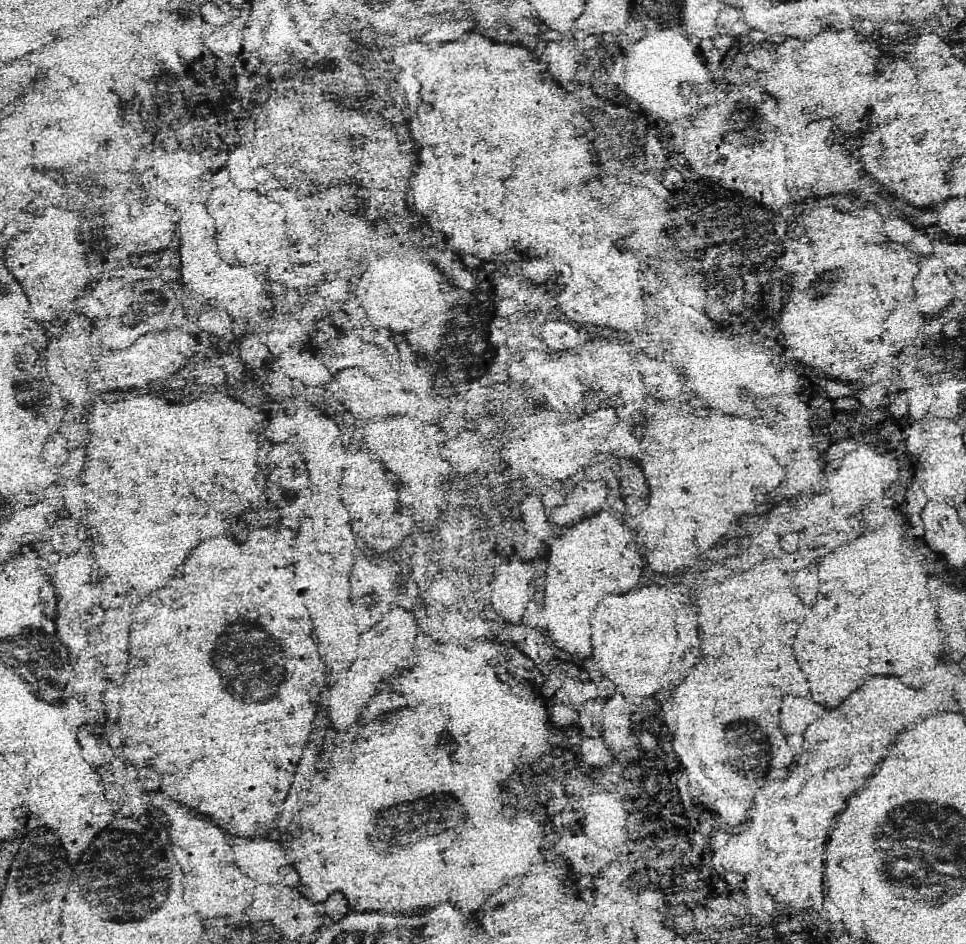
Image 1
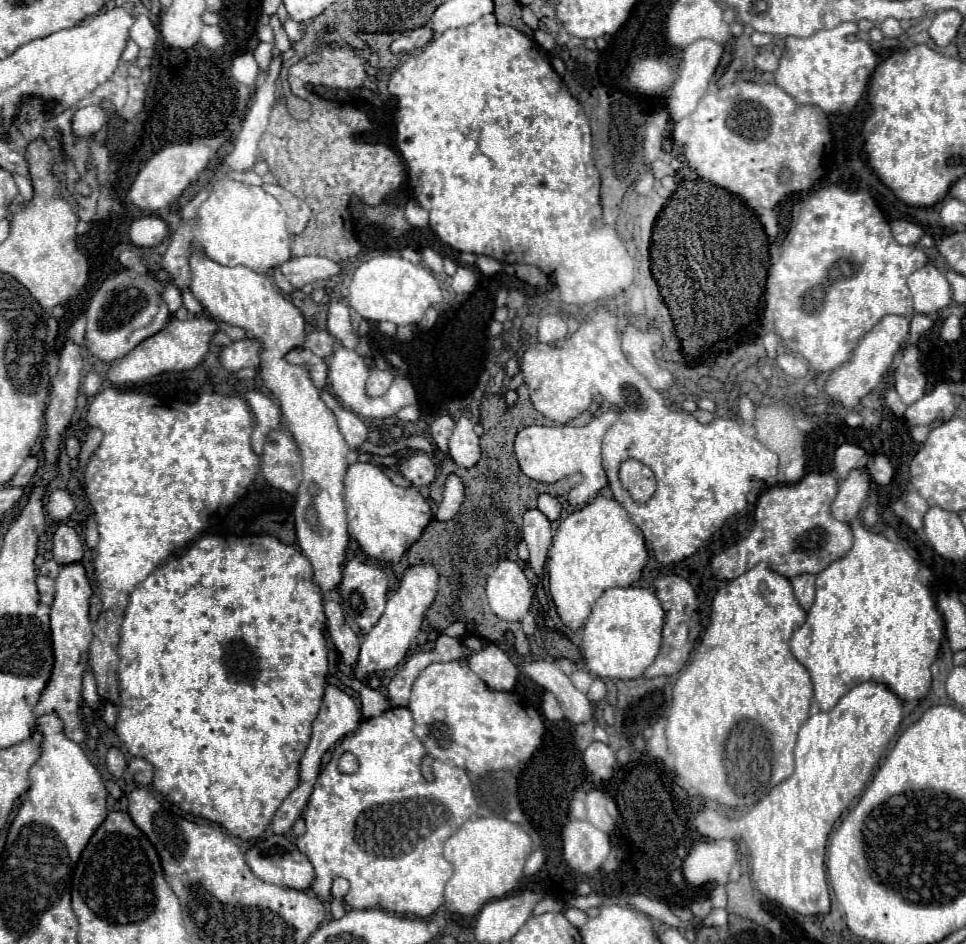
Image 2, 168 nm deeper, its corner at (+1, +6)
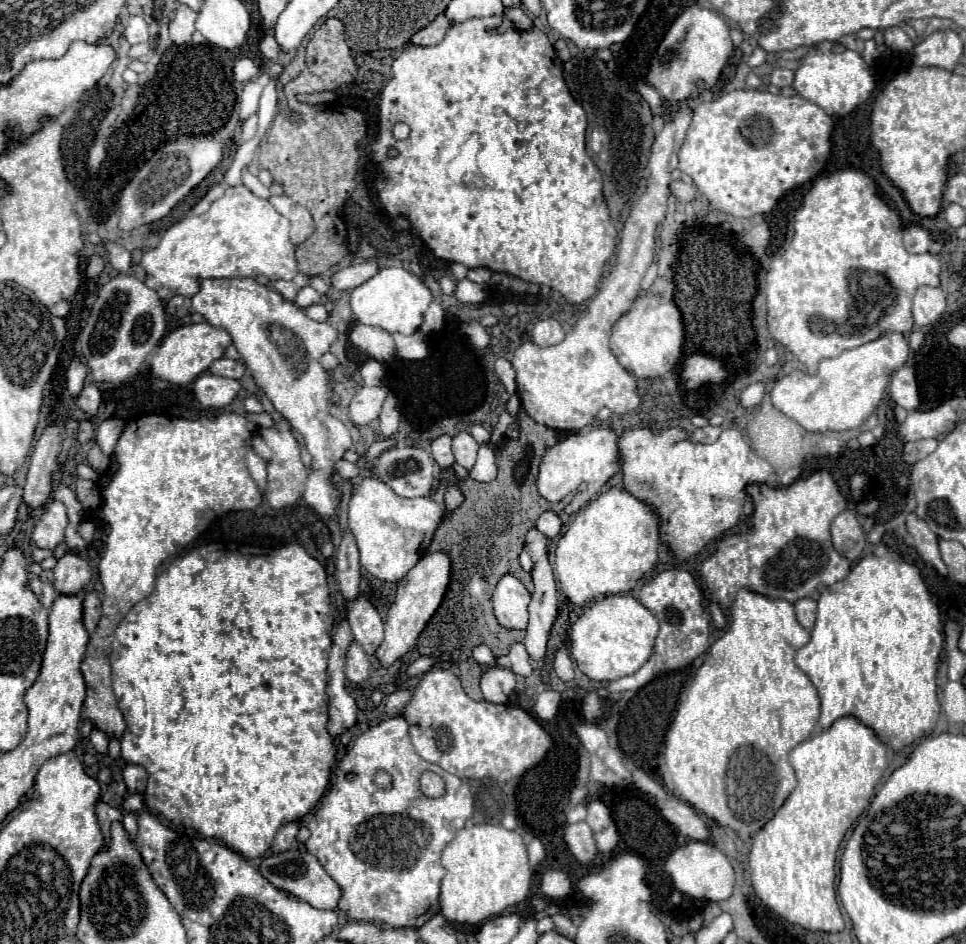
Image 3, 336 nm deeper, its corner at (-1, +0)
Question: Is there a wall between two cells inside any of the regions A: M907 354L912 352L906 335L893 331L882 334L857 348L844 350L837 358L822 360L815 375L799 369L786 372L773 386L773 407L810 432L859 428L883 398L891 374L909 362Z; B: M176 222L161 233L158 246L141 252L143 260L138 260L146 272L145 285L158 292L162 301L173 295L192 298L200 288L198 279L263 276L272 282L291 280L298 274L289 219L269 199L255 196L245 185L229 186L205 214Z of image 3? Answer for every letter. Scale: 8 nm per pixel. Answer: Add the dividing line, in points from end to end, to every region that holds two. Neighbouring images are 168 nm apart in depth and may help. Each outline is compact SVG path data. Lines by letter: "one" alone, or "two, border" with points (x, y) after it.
A: one
B: one

